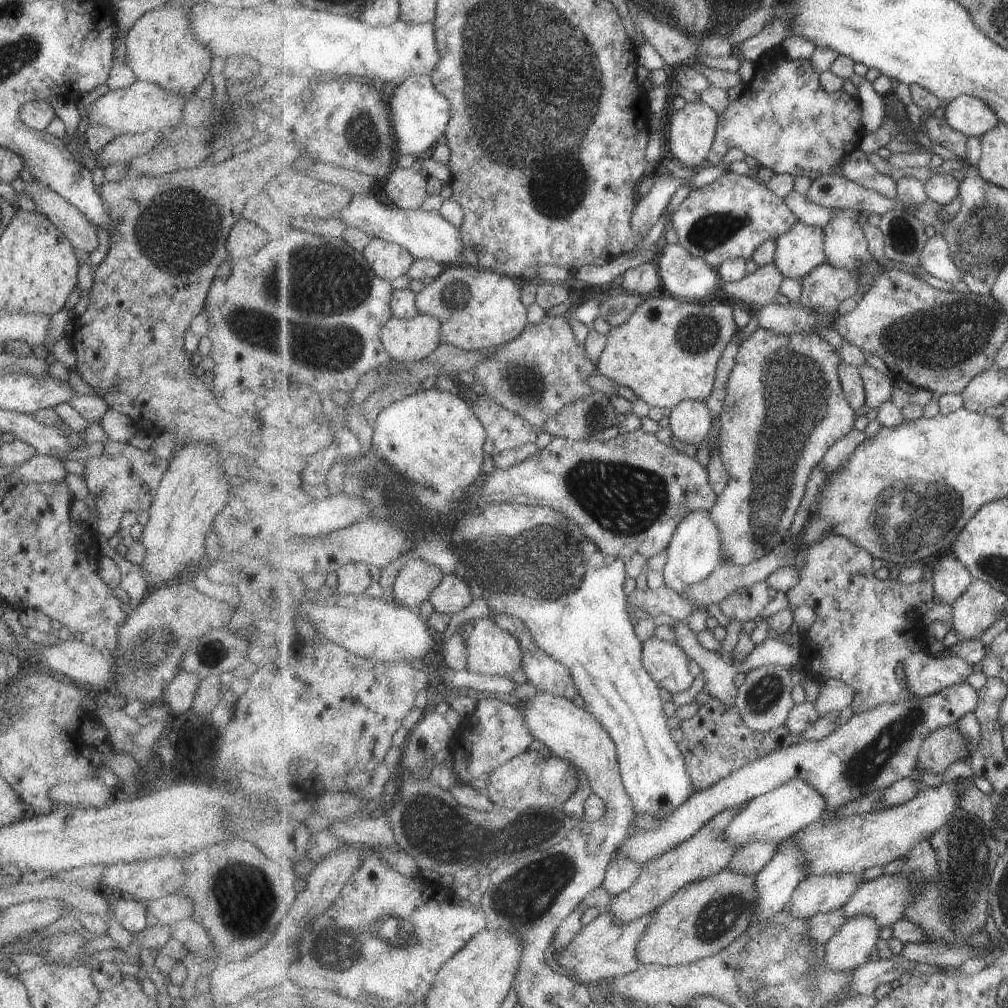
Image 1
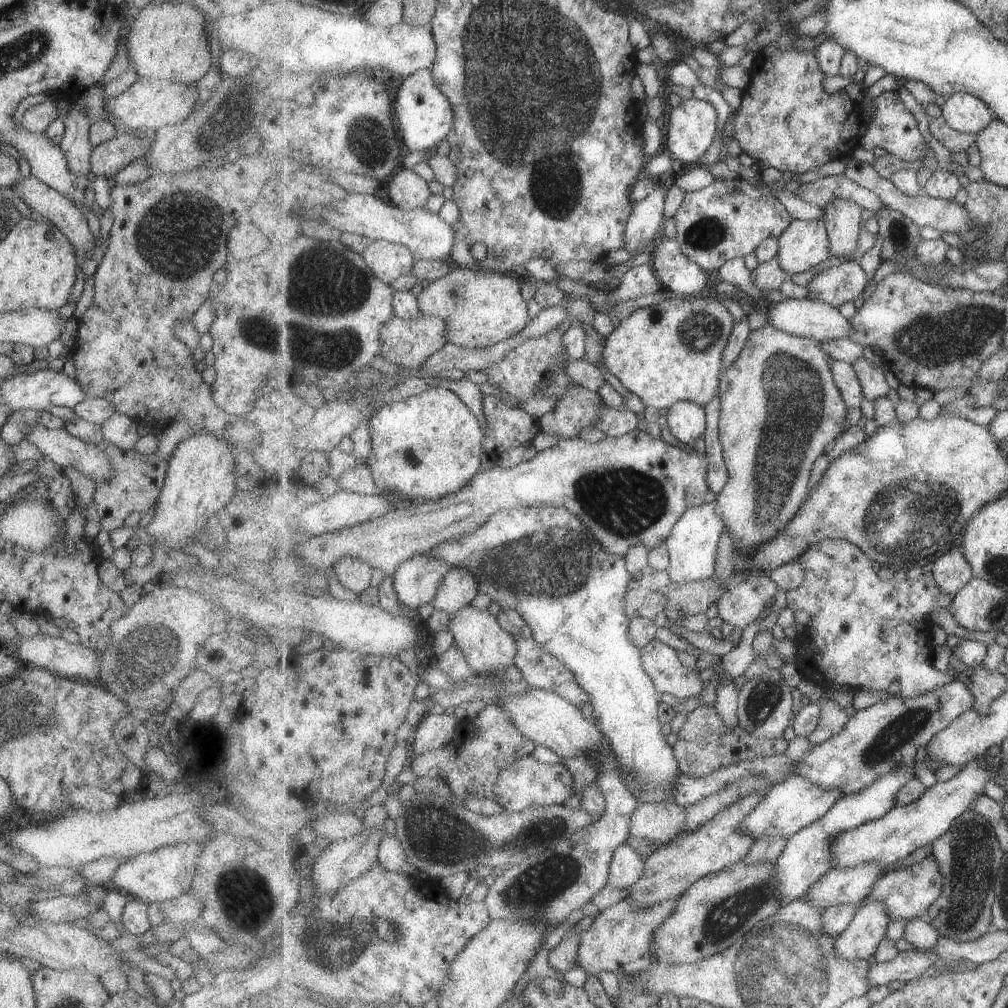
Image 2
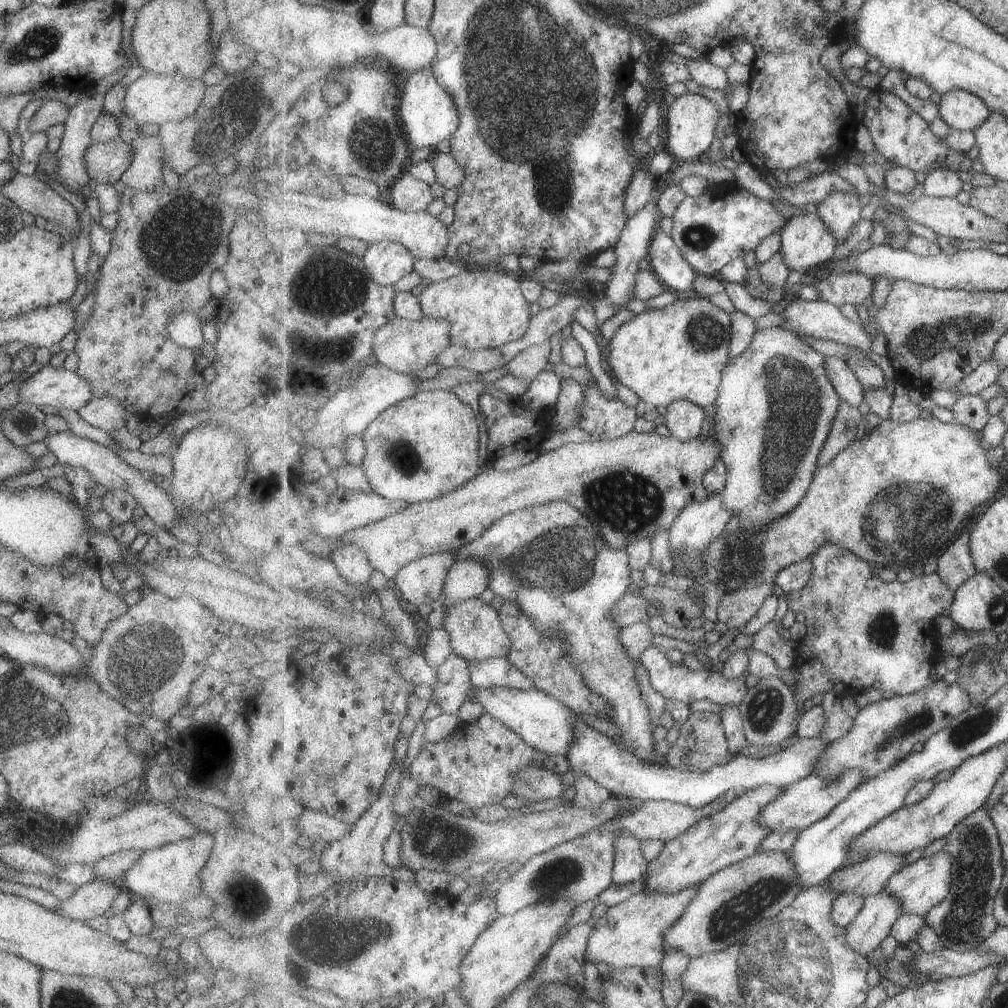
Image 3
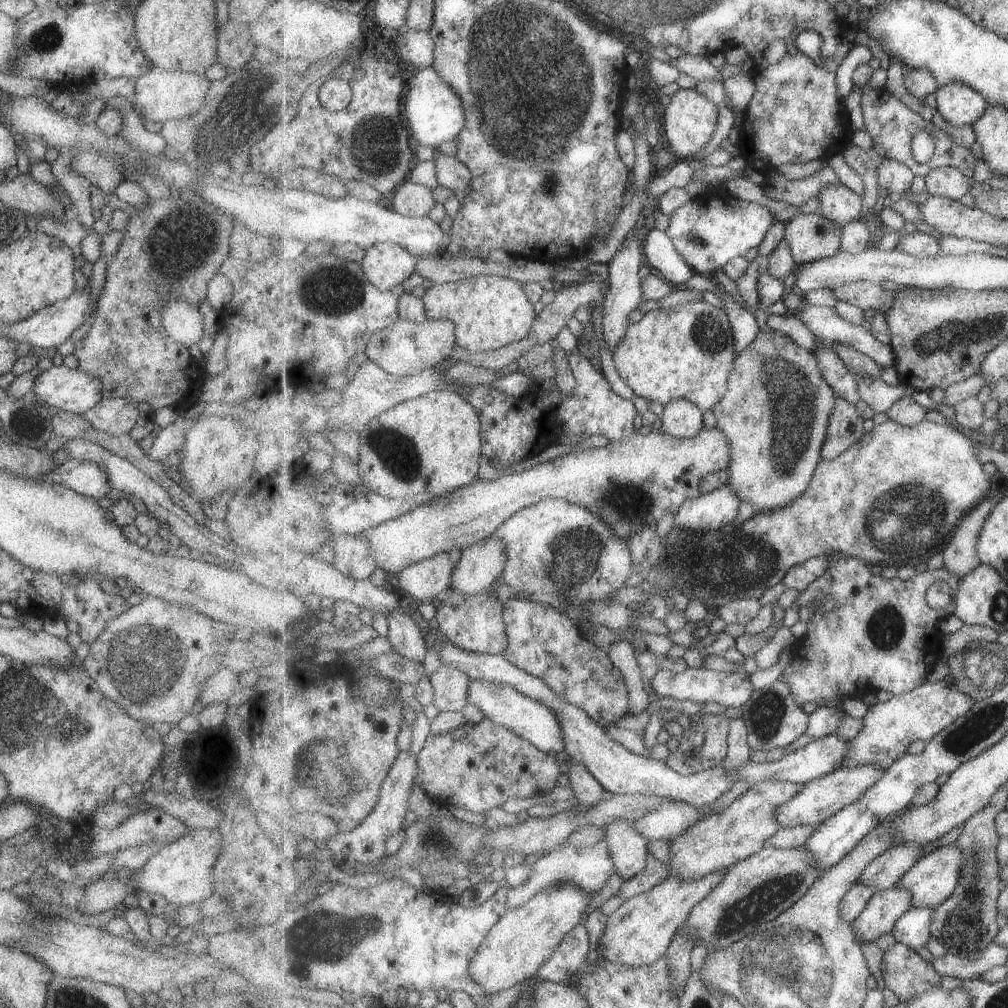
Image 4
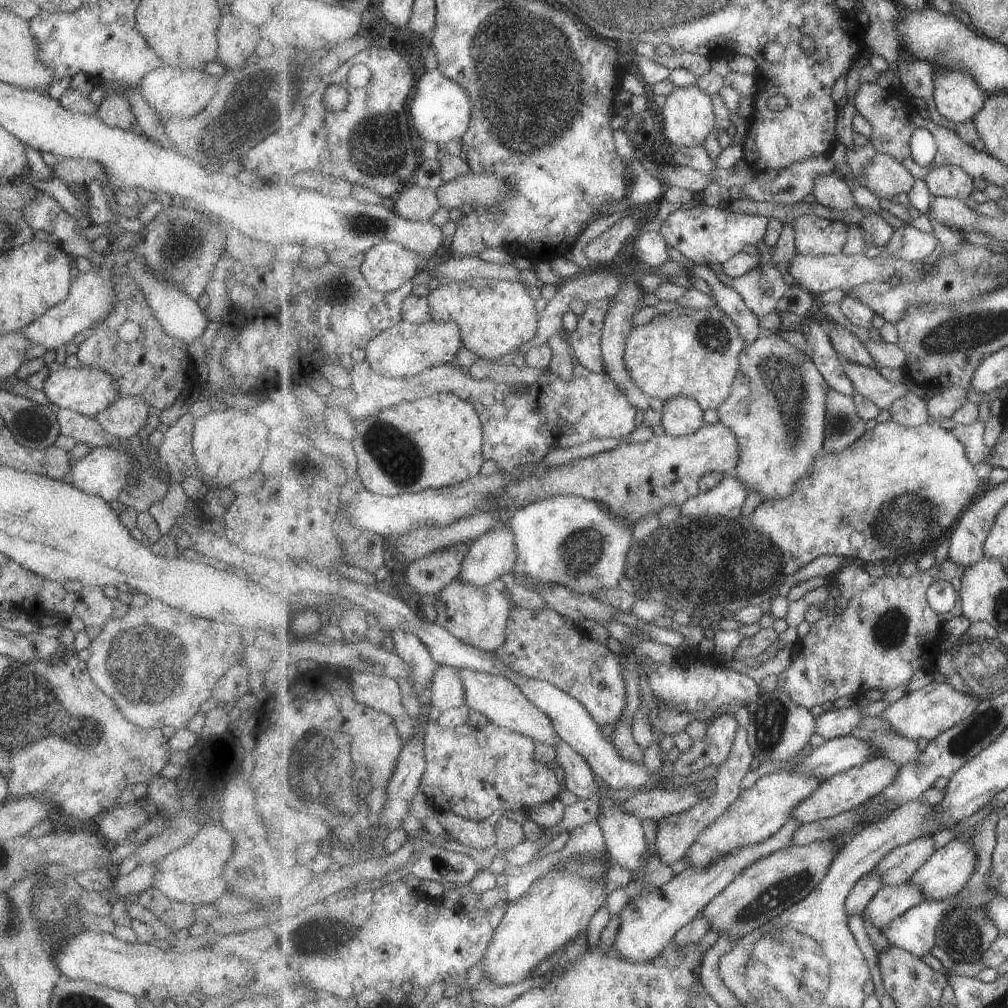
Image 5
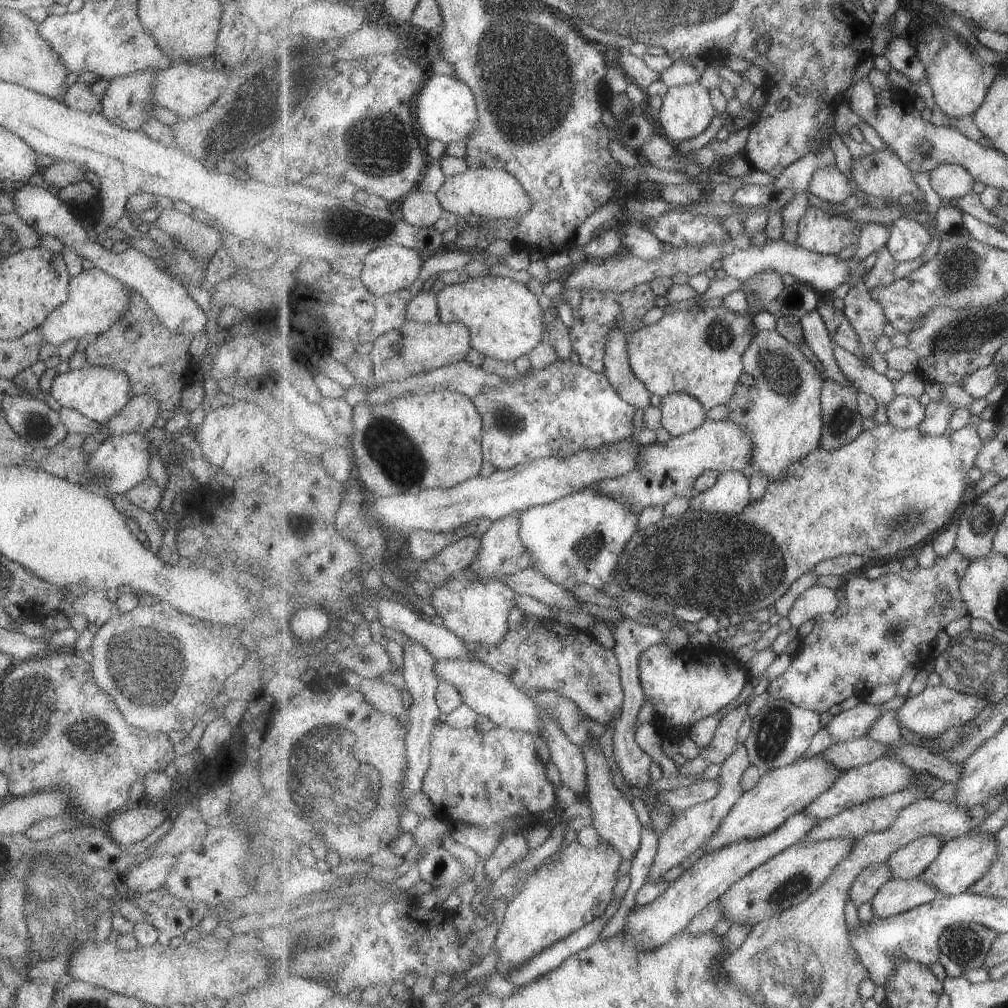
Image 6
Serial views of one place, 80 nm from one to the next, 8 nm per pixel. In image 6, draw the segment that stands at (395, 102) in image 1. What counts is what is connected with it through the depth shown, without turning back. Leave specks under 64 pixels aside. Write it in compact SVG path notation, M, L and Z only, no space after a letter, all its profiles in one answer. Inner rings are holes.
M429 73L428 81L420 90L416 116L425 140L439 140L448 145L465 140L475 128L480 112L472 88L456 76Z

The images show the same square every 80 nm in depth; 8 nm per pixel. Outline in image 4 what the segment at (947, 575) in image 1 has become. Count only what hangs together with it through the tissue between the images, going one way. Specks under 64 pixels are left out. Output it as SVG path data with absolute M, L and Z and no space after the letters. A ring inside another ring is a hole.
M995 491L971 509L958 524L951 542L948 542L947 550L943 551L943 567L955 573L960 580L982 563L978 553L979 535L995 505L998 505L1005 497L1005 492Z

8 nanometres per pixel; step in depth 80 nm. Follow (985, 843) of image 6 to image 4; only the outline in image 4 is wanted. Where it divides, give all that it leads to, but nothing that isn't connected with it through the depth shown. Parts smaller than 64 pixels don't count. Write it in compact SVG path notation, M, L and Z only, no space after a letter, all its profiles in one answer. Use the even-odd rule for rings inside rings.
M953 843L939 847L925 855L915 866L903 876L897 887L904 888L912 894L912 902L915 907L937 907L945 902L959 886L962 880L964 854Z

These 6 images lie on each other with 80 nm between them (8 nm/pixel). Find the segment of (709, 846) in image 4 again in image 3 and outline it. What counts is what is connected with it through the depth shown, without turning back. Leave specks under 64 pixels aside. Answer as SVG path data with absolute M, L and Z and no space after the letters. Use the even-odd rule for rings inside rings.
M770 784L744 790L729 806L723 810L702 818L690 826L683 834L664 845L659 856L650 862L648 881L645 891L678 893L690 886L703 883L710 876L753 856L772 830L763 826L758 819L762 810L784 793L784 787Z

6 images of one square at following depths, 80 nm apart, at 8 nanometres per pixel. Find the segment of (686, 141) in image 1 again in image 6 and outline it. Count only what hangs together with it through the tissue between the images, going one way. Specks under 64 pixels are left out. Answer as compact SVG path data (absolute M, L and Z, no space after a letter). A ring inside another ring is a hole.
M696 82L669 88L655 114L666 136L683 142L705 132L716 112L709 90Z

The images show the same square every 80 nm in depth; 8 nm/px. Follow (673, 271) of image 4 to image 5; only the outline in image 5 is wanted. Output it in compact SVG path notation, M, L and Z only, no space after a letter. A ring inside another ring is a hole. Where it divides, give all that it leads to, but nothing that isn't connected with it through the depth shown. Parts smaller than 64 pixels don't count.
M659 231L638 232L635 239L635 254L639 262L645 262L650 267L662 267L671 261L670 245Z

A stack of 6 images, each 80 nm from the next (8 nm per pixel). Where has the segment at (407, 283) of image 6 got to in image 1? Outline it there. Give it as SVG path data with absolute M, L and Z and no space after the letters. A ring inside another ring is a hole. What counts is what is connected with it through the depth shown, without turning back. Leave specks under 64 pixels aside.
M379 237L373 238L364 254L373 270L388 281L407 275L416 259L410 250L400 244Z

